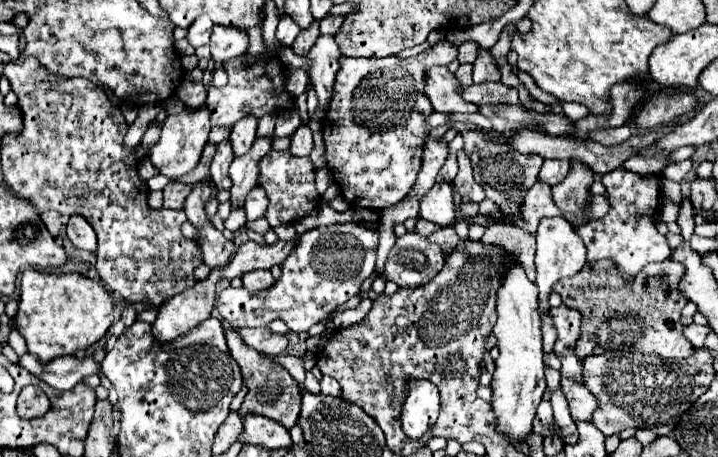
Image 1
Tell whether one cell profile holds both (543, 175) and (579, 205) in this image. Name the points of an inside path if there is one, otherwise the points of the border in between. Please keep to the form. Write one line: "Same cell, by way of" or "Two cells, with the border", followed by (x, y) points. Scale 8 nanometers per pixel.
Two cells, with the border (551, 187), (561, 184), (562, 180), (564, 180), (564, 178), (567, 176), (567, 173), (569, 172), (569, 161)

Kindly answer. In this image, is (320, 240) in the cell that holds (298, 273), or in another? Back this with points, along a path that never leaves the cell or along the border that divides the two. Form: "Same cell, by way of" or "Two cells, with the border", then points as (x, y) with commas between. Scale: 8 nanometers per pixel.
Same cell, by way of (318, 279)

